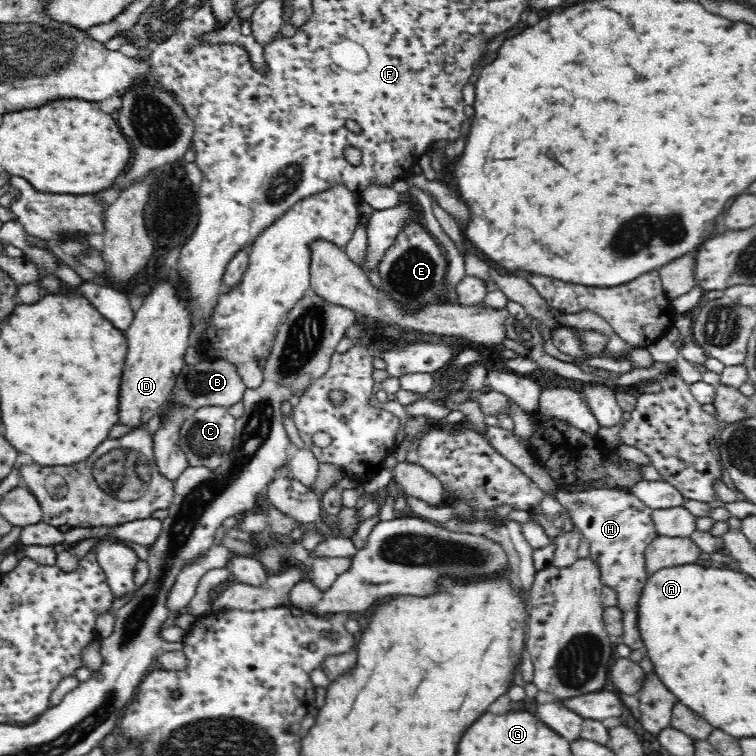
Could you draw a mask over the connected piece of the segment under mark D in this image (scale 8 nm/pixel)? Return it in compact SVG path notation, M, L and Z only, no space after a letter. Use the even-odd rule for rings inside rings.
M162 284L143 300L143 304L134 312L132 326L126 330L128 338L128 356L126 368L122 376L122 390L118 398L118 424L128 428L144 427L148 421L160 411L161 407L171 398L176 386L176 378L182 372L184 355L190 346L188 336L191 332L191 318L185 308L185 301L176 296L176 288L170 284Z

